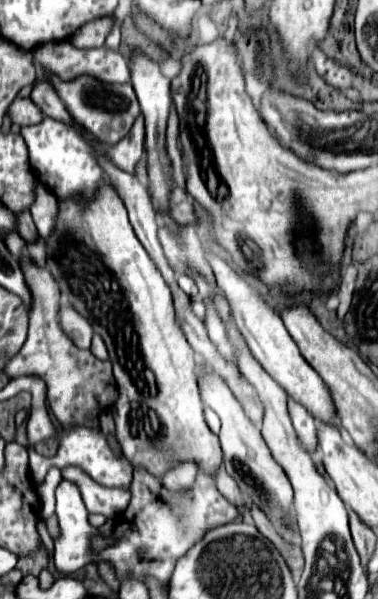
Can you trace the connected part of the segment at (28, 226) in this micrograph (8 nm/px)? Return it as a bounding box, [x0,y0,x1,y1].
[16,209,38,239]

